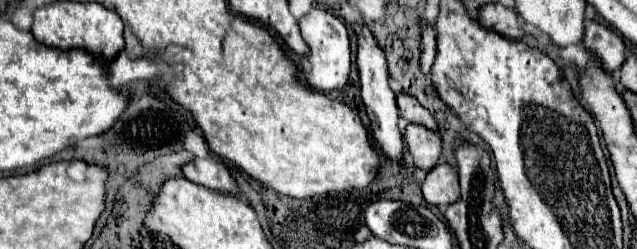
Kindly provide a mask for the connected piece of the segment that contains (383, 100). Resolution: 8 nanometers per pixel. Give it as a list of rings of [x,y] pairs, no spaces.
[[[367,26],[359,28],[359,42],[357,44],[359,44],[359,48],[357,48],[357,68],[359,68],[359,78],[361,78],[361,98],[363,98],[365,110],[367,110],[369,120],[371,120],[373,138],[379,144],[381,152],[389,160],[401,162],[403,140],[401,140],[401,132],[399,132],[399,126],[397,126],[399,110],[397,110],[397,102],[395,102],[395,92],[389,86],[389,70],[387,70],[385,52],[381,50],[377,40],[373,38],[373,32]]]

